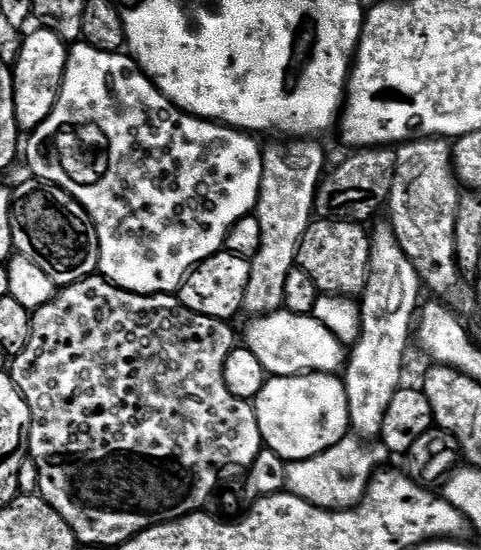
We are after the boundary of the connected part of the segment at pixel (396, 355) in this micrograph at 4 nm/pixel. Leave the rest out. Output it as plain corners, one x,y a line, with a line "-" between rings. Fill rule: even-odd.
402,246
398,249
402,255
402,269
396,273
396,277
386,279
386,277
378,277
374,273
374,256
369,255
369,275
366,277
366,286
360,297
360,334
356,339
354,353
353,349
344,373
344,390
348,405
348,425
352,427
351,432
361,438
369,439
378,434
382,435
385,430
386,413
388,404
392,403
393,396
399,389
399,377
404,363
404,353
408,347
409,341
412,341
412,335
408,333
408,323
410,317
417,312
415,303
418,299
420,291
419,286
422,280
414,267
413,262
407,256

